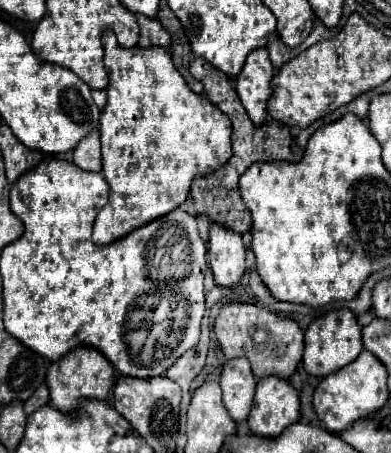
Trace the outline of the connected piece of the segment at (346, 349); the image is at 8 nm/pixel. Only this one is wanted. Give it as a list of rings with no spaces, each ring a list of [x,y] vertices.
[[[336,309],[312,321],[310,327],[306,329],[306,349],[302,365],[310,375],[326,377],[352,363],[360,351],[362,351],[362,333],[354,313],[348,309]]]

